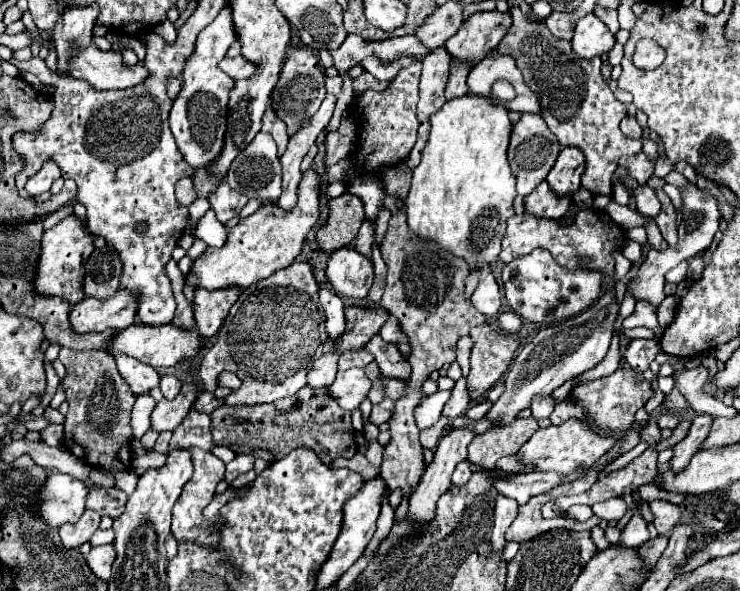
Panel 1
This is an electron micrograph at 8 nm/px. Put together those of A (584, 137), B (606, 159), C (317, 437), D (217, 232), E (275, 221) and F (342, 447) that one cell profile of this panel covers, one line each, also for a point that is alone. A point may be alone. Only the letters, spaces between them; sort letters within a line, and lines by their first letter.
A B
C F
D
E

